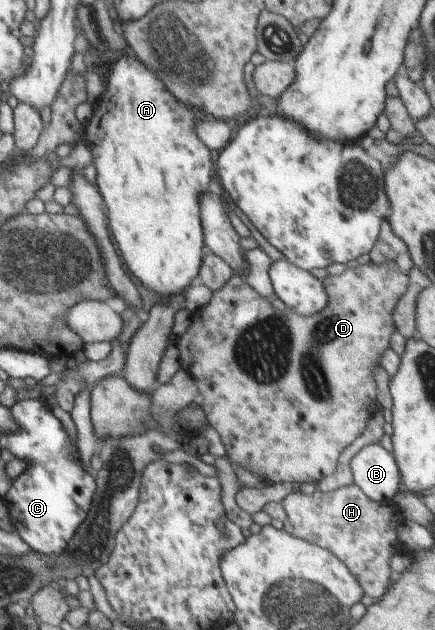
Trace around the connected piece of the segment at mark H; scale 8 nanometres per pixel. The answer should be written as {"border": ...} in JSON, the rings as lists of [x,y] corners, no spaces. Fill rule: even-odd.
{"border":[[[352,484],[330,492],[315,490],[312,494],[303,494],[299,490],[292,491],[281,504],[286,510],[283,529],[288,534],[328,549],[347,565],[362,586],[363,594],[375,602],[382,598],[390,584],[391,556],[396,546],[404,546],[396,538],[396,526],[404,521],[400,520],[394,503],[373,501]]]}

